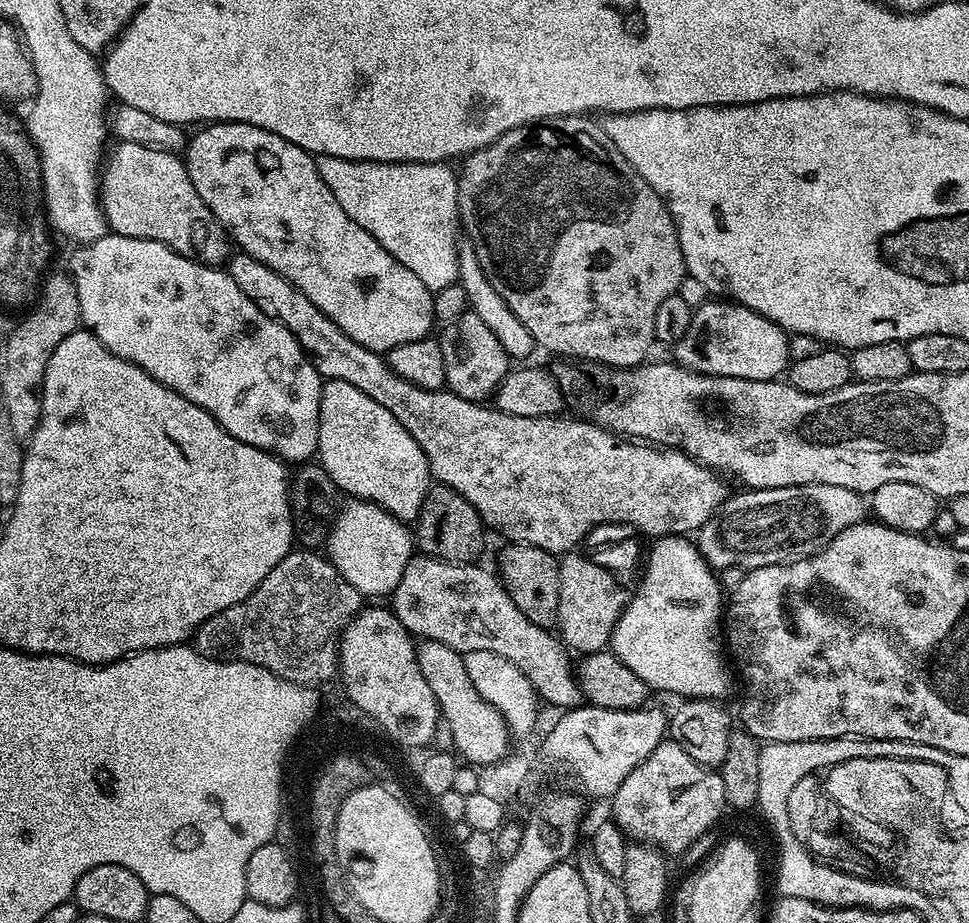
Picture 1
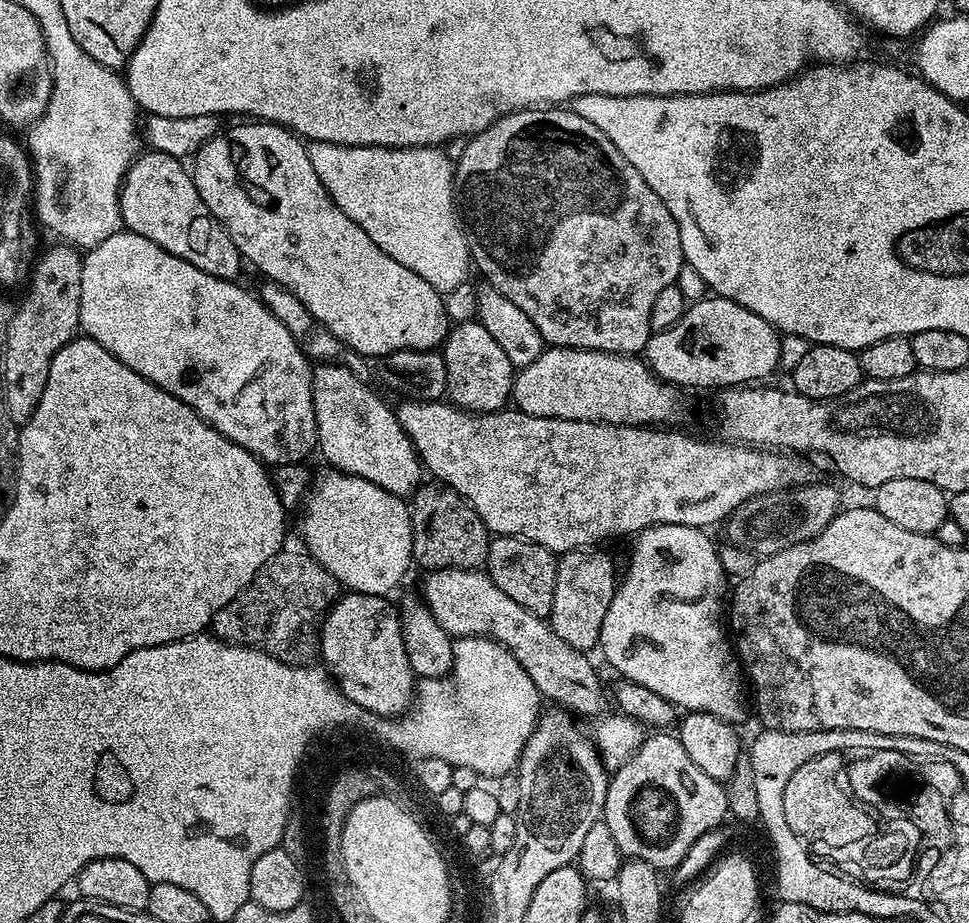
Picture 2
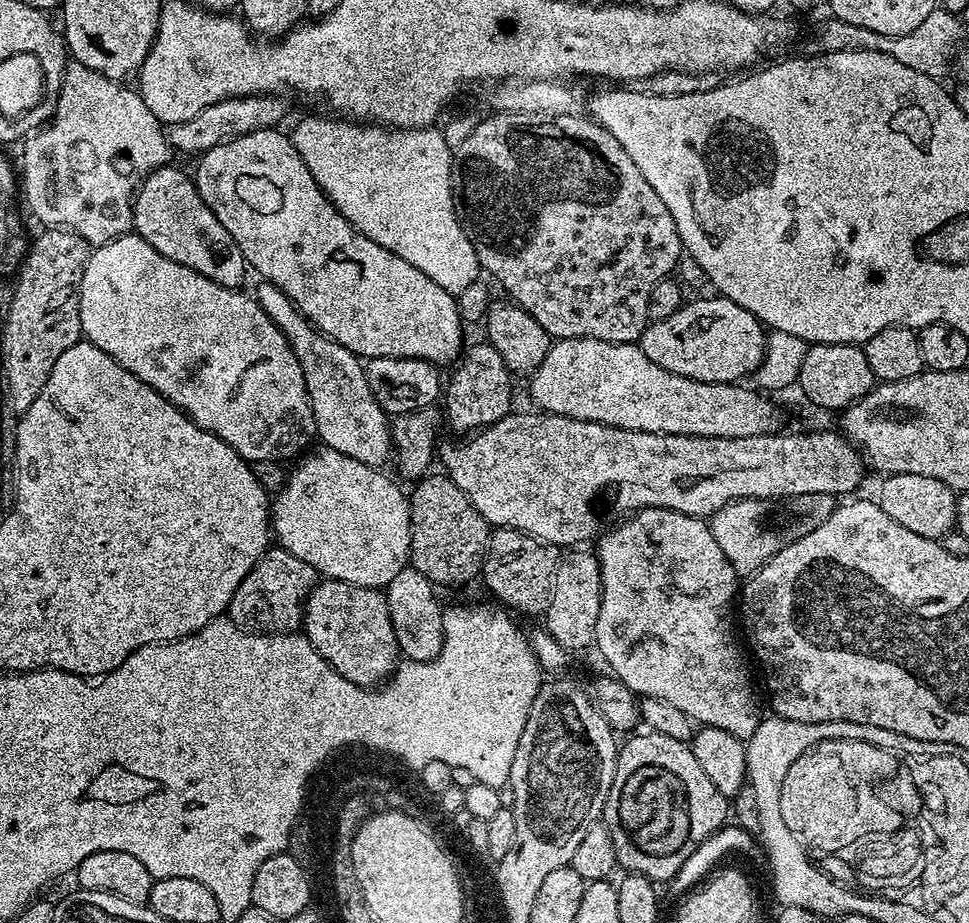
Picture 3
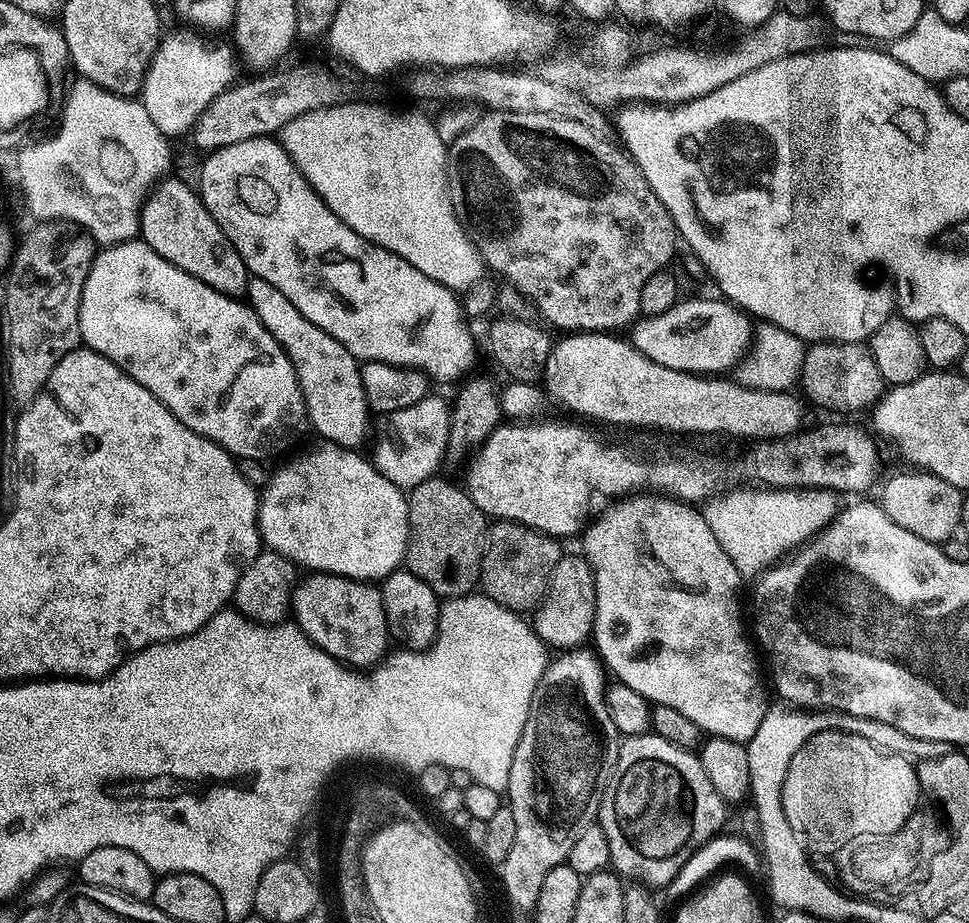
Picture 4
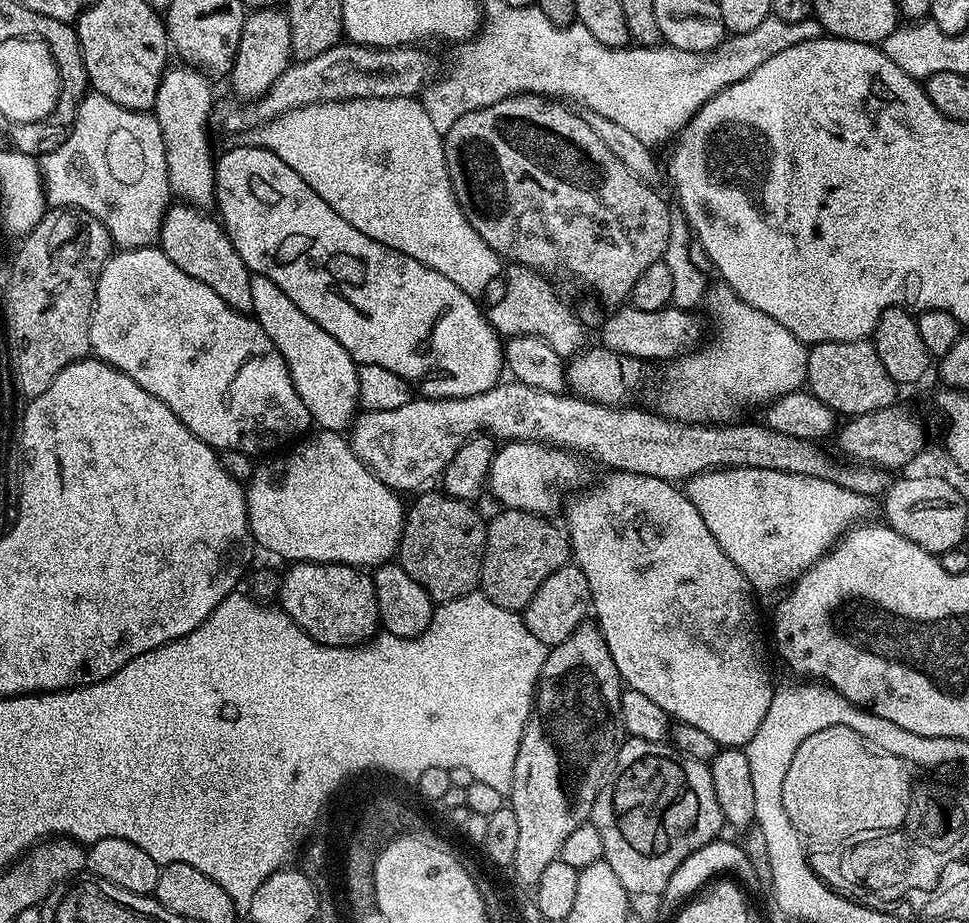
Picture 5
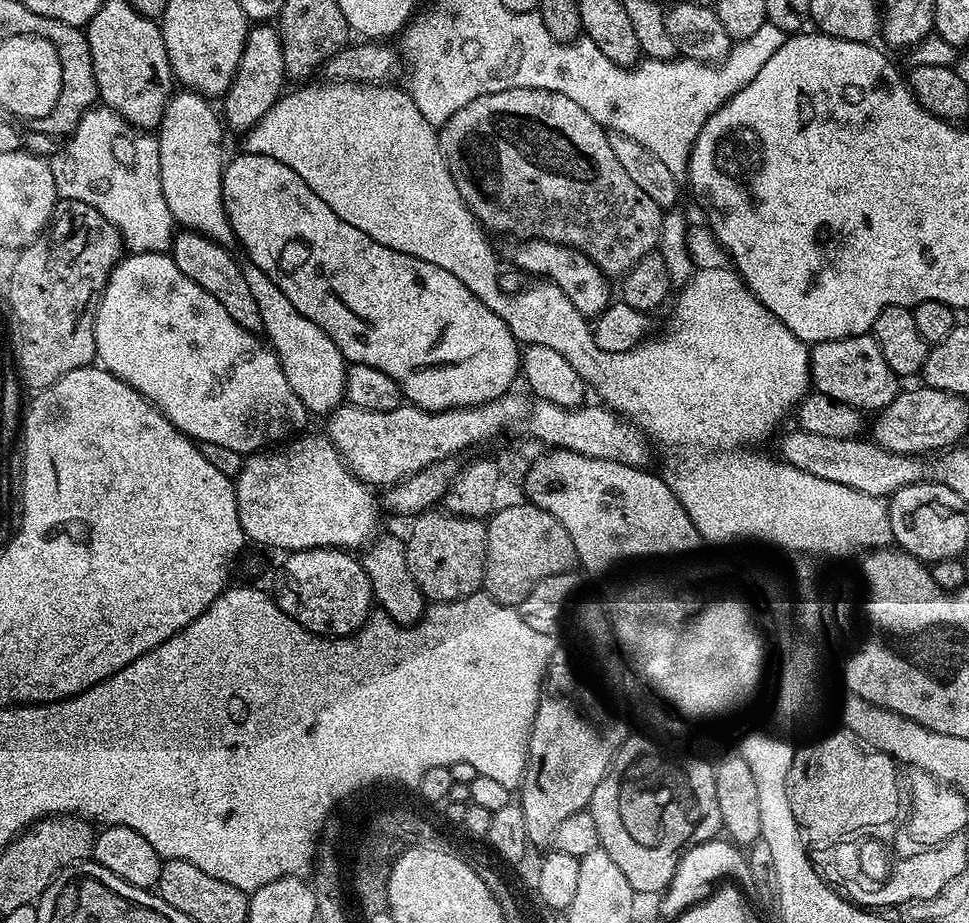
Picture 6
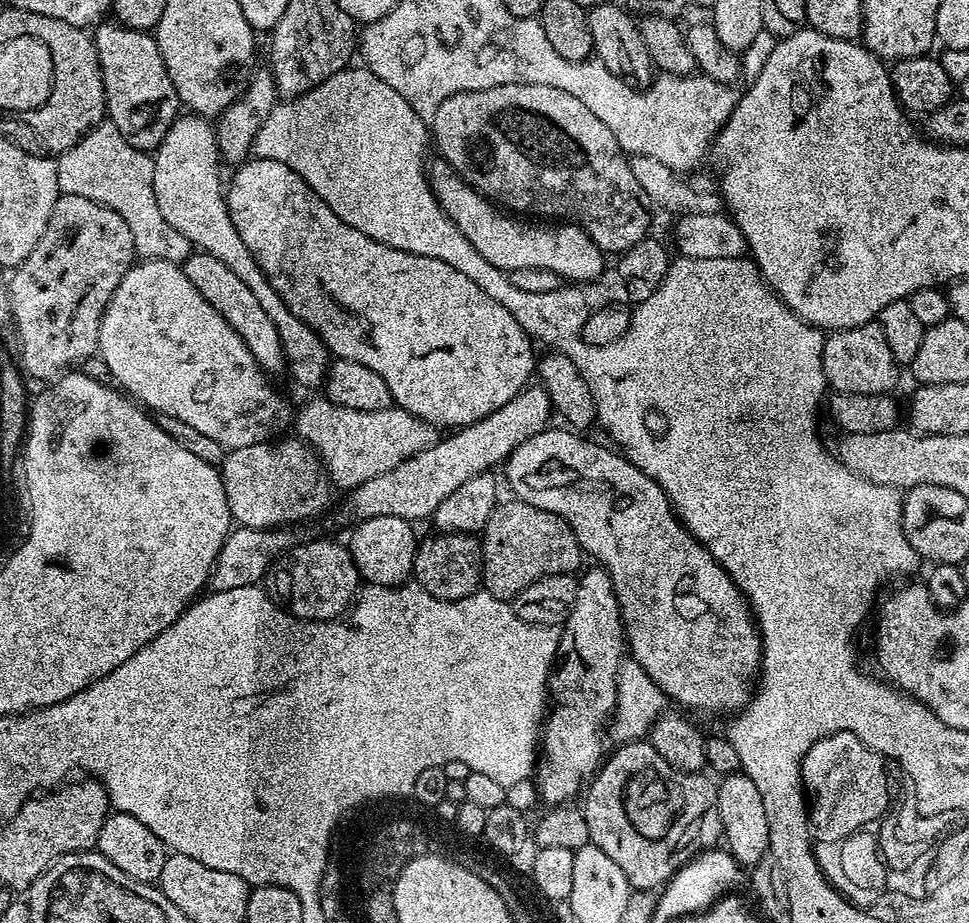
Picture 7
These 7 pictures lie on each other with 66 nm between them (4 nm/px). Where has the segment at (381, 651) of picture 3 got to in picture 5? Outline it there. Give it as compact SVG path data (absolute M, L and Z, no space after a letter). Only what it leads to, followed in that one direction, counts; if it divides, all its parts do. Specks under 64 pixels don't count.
M296 562L289 568L292 569L288 573L286 571L283 573L280 582L279 607L317 642L329 646L359 646L377 635L376 591L367 571L354 570L349 564L309 564L307 562Z

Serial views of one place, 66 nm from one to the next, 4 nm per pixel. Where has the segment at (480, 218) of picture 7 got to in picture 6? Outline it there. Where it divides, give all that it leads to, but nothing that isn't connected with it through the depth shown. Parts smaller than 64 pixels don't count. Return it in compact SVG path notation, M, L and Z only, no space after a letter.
M531 239L517 243L517 245L512 252L511 263L521 272L527 272L533 277L543 278L545 281L557 284L570 298L570 302L578 306L578 310L584 316L595 318L608 309L609 277L605 276L600 267L586 254L582 254L577 248L568 248L565 244L555 244L549 240Z

